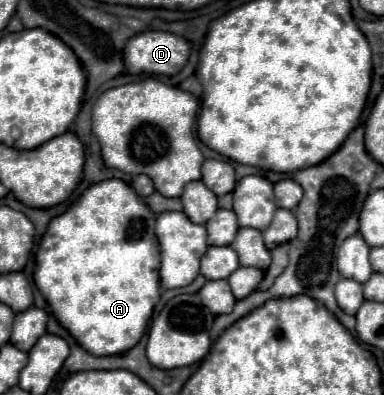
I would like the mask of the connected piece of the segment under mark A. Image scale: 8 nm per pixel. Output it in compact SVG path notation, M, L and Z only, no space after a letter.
M108 179L108 181L100 181L96 185L90 185L70 209L66 209L62 215L54 217L50 221L42 241L40 241L40 247L36 251L34 283L36 283L38 291L44 295L44 299L48 302L54 317L58 319L58 323L64 329L68 329L68 333L92 355L118 355L118 353L124 353L124 351L132 349L146 331L146 325L148 325L148 319L154 311L154 305L160 299L160 275L158 275L158 271L160 271L160 243L156 239L154 225L156 225L156 215L148 209L144 199L140 199L140 195L136 195L136 191L132 191L132 187L128 183L124 183L122 179Z

